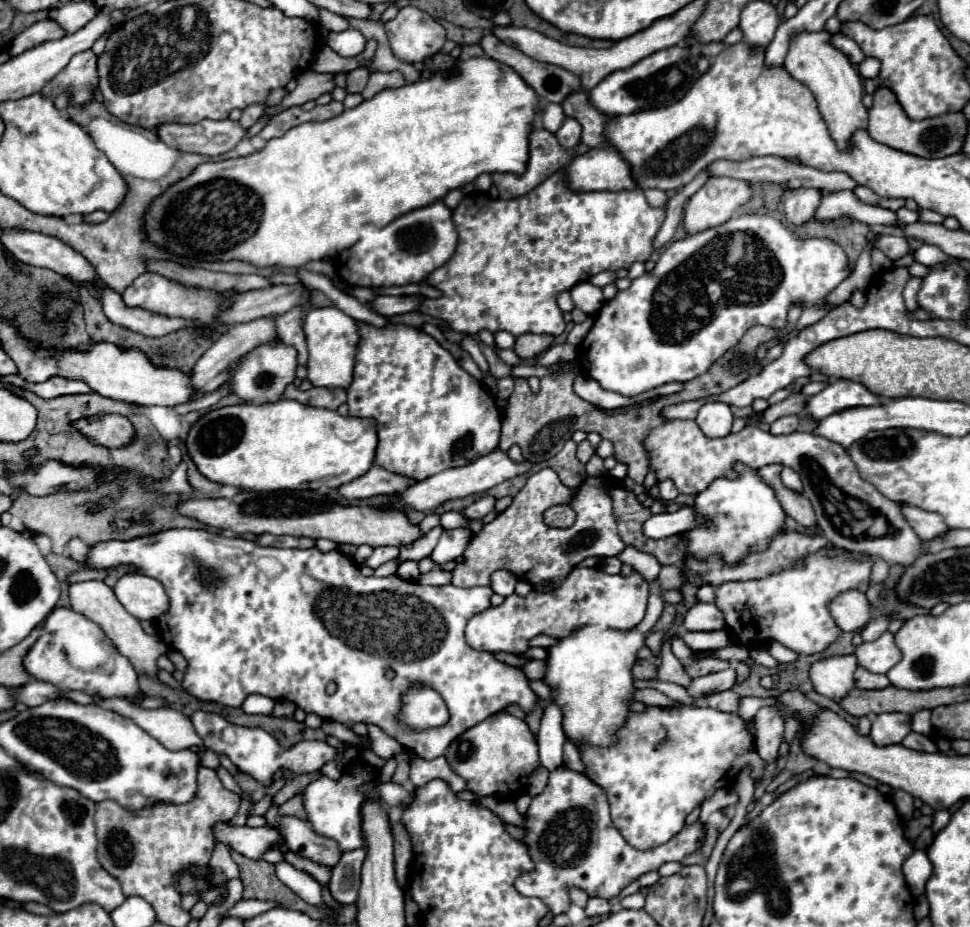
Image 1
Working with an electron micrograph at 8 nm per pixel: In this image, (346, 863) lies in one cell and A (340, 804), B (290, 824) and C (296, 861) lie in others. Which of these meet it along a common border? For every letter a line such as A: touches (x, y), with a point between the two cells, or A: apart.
A: touches (352, 849)
B: touches (337, 861)
C: touches (330, 876)

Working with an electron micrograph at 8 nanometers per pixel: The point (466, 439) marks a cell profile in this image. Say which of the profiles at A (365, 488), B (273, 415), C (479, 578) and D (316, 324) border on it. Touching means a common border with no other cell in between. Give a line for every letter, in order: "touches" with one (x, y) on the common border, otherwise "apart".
A: touches (394, 473)
B: touches (375, 428)
C: apart
D: touches (356, 355)

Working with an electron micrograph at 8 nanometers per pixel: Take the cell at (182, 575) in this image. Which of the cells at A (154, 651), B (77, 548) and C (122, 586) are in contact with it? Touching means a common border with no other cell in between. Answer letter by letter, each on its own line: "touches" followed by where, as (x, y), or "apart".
A: touches (164, 640)
B: touches (86, 556)
C: touches (164, 591)

